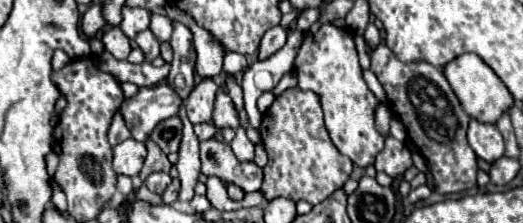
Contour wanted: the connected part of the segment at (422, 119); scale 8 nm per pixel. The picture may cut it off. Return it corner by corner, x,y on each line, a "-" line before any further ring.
380,43
372,51
370,59
372,59
370,69
382,83
386,97
390,101
390,109
406,125
408,137
420,149
430,167
430,173
434,177
434,191
446,195
476,187
478,159
466,141
470,115
462,109
458,97
454,95
442,71
426,61
402,63
384,43

